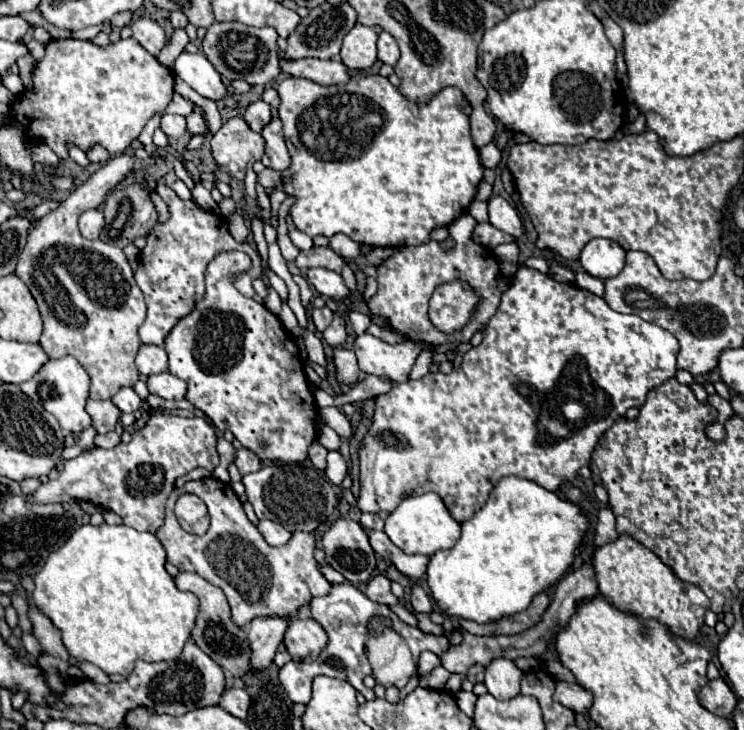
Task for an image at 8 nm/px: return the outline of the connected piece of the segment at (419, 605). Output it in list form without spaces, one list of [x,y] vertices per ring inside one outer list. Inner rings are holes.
[[[414,584],[410,588],[410,596],[412,596],[410,604],[414,606],[414,610],[418,610],[418,612],[432,612],[432,600],[430,600],[430,596],[426,594],[426,590],[422,586]]]

